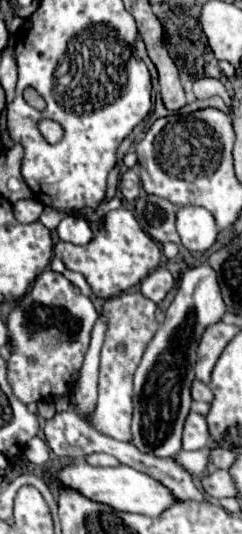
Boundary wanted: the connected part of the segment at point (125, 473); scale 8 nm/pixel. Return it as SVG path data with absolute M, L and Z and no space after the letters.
M77 462L71 466L59 468L51 480L57 486L63 484L67 488L73 488L81 492L83 496L87 496L89 500L107 504L119 512L133 512L133 514L143 514L143 516L153 516L153 518L177 502L177 498L169 492L169 488L165 488L161 482L123 464L111 466L111 468L95 468L95 466L89 466L87 462Z

